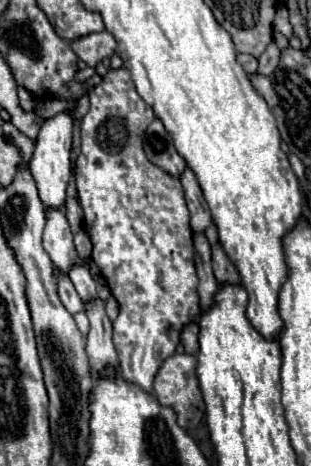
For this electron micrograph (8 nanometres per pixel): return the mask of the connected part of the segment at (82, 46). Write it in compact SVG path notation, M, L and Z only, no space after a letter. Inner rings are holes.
M100 31L72 41L70 47L88 67L96 67L96 63L100 63L102 59L112 57L116 49L116 39L108 31Z

